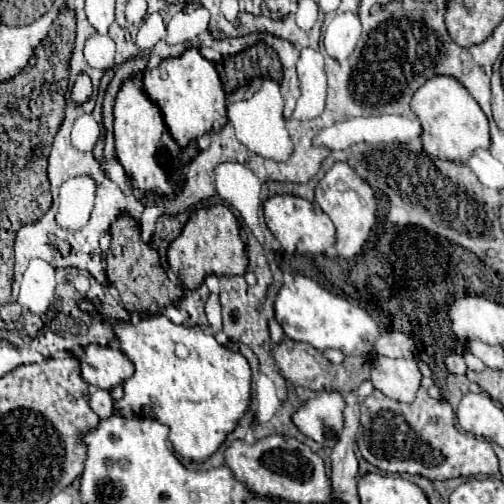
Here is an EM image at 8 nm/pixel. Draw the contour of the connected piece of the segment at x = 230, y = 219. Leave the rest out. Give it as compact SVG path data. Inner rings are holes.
M222 204L194 210L188 222L184 224L180 236L174 242L170 242L168 266L174 272L174 276L190 290L198 288L208 274L216 274L216 276L244 274L248 266L248 254L240 238L238 220L232 214L232 210Z

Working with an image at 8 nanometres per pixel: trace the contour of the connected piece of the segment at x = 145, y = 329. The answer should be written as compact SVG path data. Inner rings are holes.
M150 314L136 322L116 320L112 330L122 354L134 366L134 374L124 380L124 398L116 402L116 410L130 418L138 408L148 406L156 420L170 428L170 442L180 456L202 462L214 454L248 408L250 366L246 358L220 346L198 326L172 324L164 314ZM178 344L186 346L186 358L176 354Z

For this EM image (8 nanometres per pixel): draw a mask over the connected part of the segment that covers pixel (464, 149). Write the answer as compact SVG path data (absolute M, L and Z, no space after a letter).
M432 76L422 84L412 100L410 108L418 116L422 124L422 148L424 152L444 158L464 162L476 148L490 146L490 132L488 132L488 118L472 98L472 94L452 76Z

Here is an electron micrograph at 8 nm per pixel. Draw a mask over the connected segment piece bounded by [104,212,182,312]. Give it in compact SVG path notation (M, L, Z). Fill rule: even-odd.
M122 212L116 218L116 222L110 226L110 248L104 252L106 276L108 282L116 286L120 300L128 312L158 312L170 304L176 304L182 298L182 288L176 282L170 282L166 270L160 266L158 250L150 242L144 242L140 232L142 230L138 220L134 220L128 212Z

